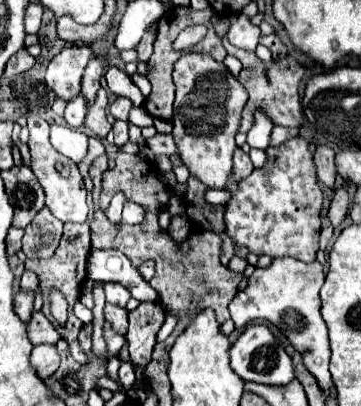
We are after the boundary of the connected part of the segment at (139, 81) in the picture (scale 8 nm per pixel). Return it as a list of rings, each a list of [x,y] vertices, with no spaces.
[[[135,70],[135,72],[131,74],[131,80],[133,80],[133,84],[143,92],[143,96],[147,98],[149,92],[151,92],[151,84],[149,84],[149,80],[147,80],[139,70]]]

